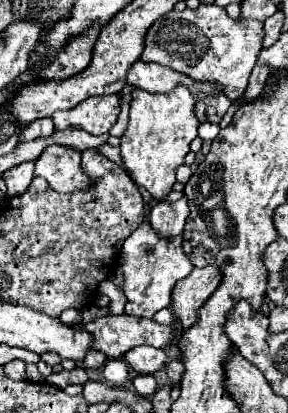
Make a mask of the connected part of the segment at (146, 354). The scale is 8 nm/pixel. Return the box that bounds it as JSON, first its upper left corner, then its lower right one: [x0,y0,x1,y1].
[124,347,166,373]

